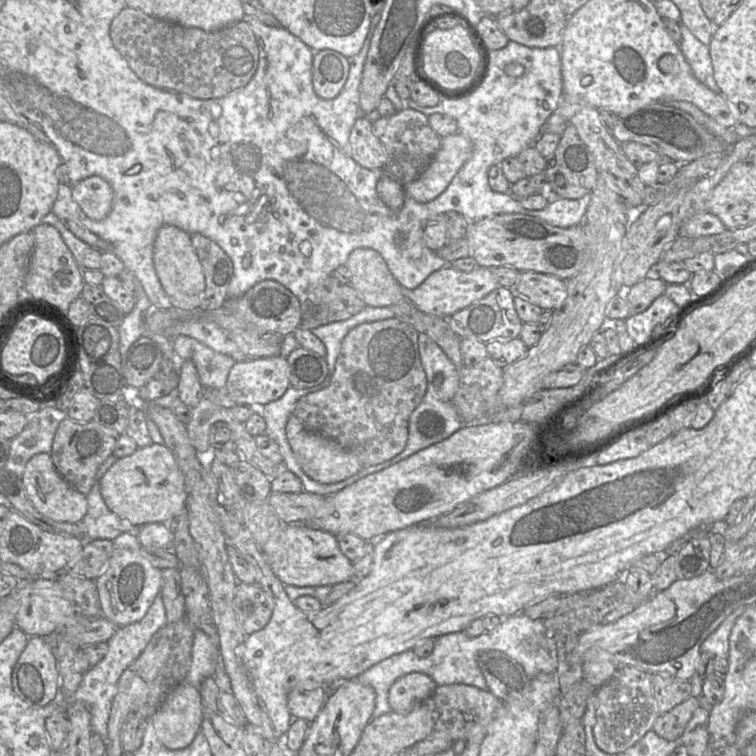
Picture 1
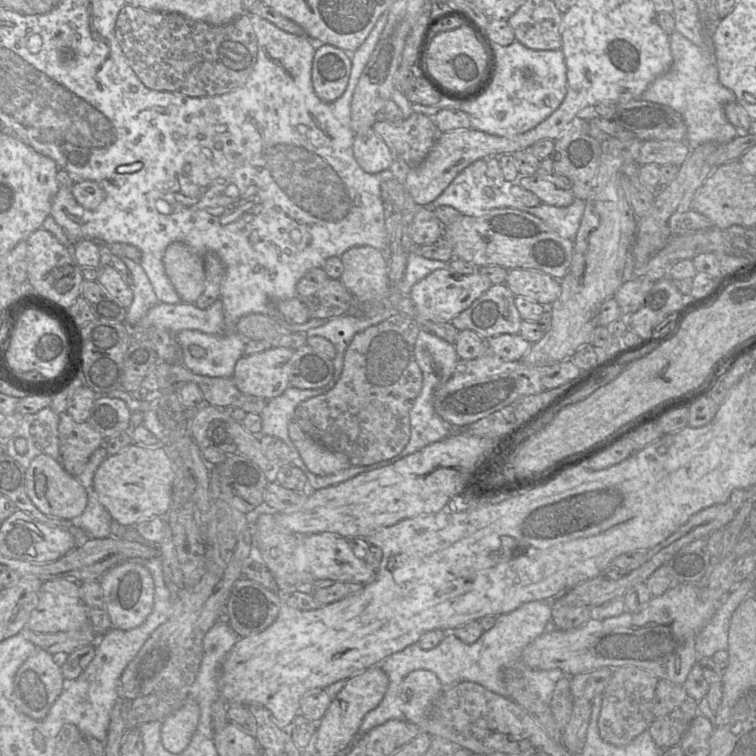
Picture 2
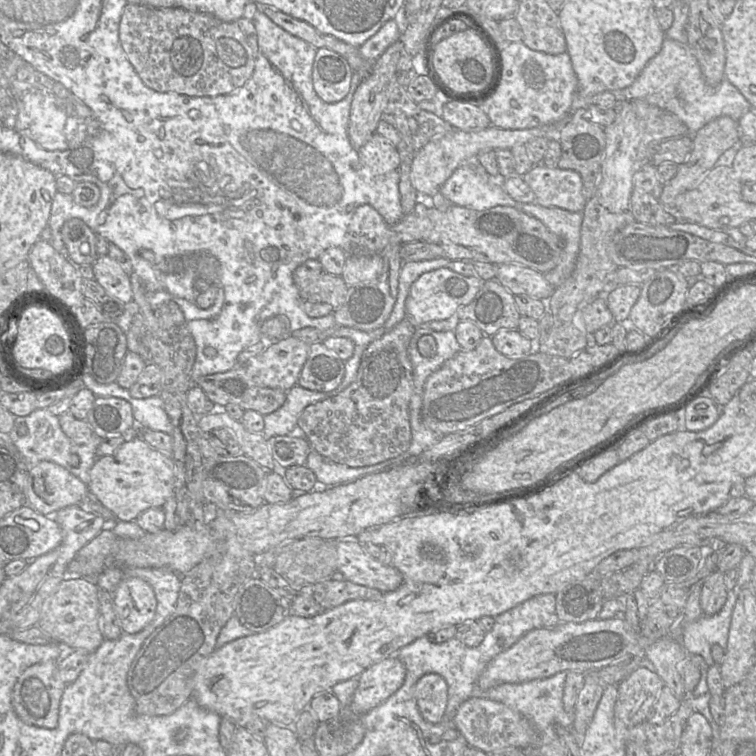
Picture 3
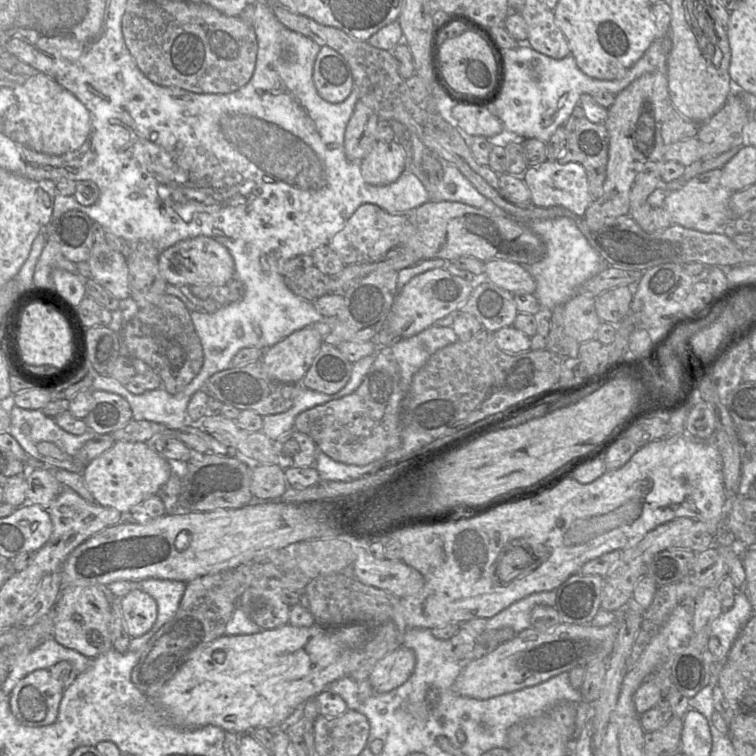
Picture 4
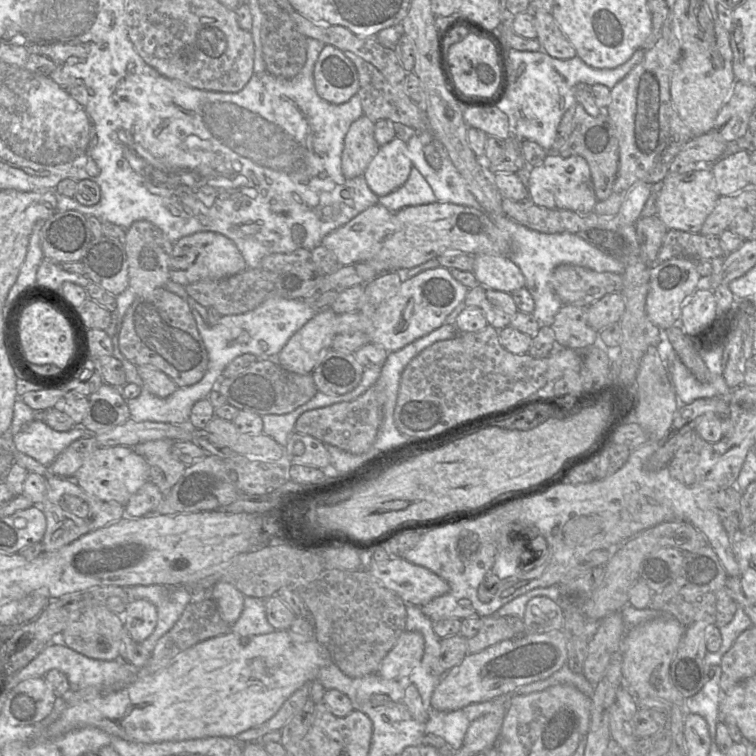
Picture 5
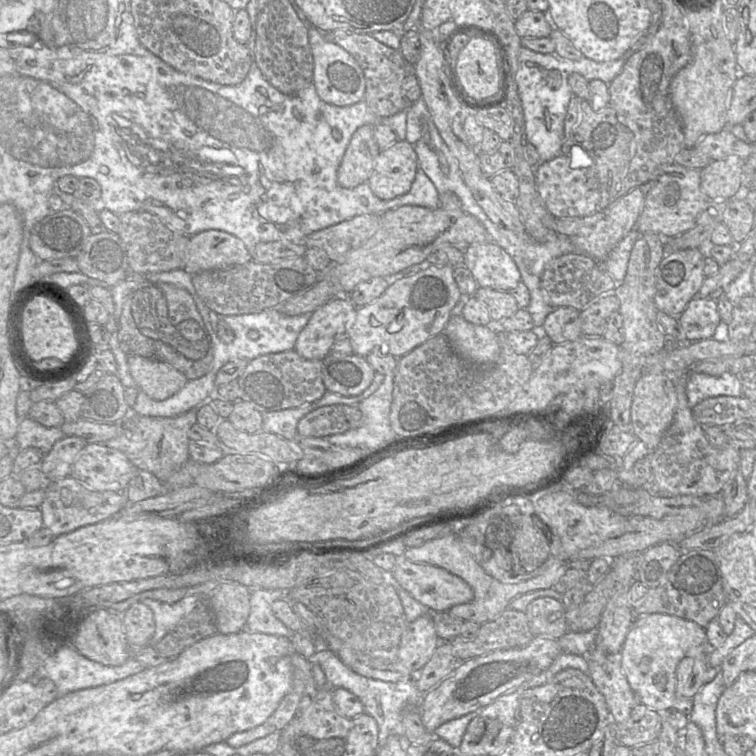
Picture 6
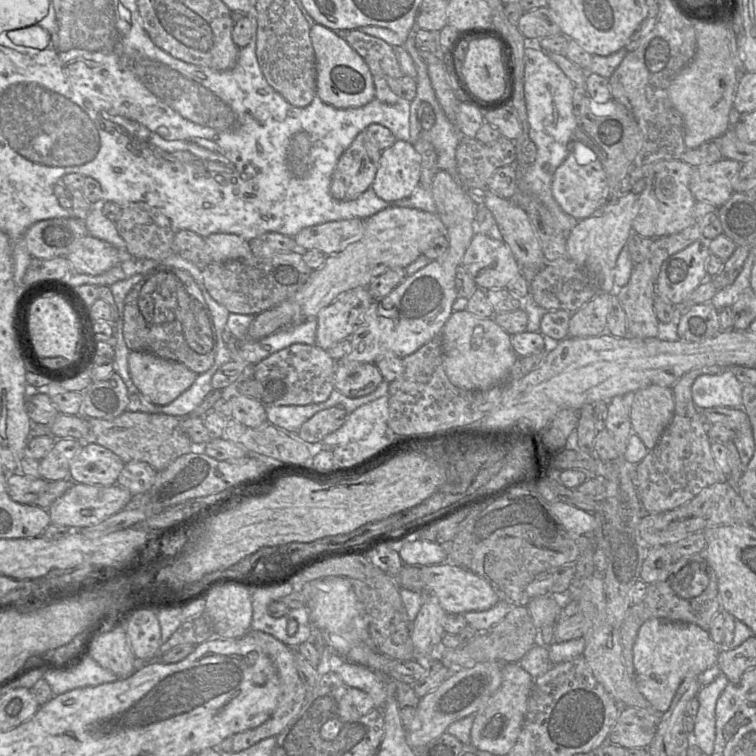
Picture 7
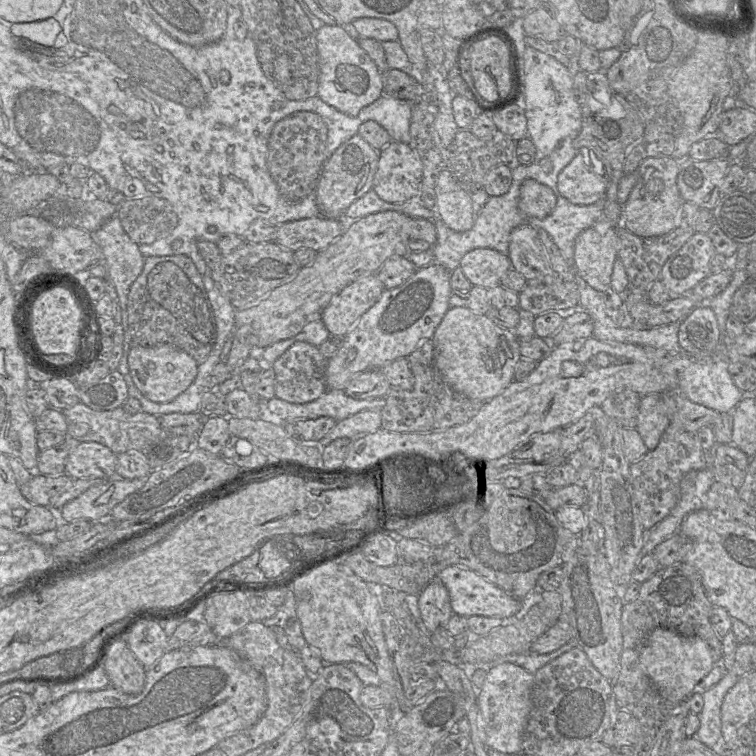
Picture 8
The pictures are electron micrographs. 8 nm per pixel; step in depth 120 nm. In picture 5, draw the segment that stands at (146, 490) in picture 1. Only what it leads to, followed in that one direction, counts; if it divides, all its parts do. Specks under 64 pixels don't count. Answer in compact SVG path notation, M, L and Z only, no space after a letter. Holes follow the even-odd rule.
M98 447L75 473L74 481L92 497L106 502L115 501L125 506L129 499L149 481L149 466L131 447Z

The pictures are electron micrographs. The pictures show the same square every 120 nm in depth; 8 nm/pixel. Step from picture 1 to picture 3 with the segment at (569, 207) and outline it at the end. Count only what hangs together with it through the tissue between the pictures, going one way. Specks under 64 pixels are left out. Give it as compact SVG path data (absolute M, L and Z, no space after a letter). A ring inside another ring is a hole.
M537 203L522 204L521 211L541 221L549 231L562 240L562 258L559 264L544 274L555 289L573 272L580 248L583 212L570 212L557 207L543 207Z

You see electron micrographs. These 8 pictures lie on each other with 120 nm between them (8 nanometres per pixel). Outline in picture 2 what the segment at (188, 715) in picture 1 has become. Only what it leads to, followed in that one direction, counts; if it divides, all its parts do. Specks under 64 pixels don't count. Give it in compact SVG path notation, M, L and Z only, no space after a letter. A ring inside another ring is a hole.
M191 698L166 717L161 726L161 742L172 754L182 753L190 744L200 718L198 704Z

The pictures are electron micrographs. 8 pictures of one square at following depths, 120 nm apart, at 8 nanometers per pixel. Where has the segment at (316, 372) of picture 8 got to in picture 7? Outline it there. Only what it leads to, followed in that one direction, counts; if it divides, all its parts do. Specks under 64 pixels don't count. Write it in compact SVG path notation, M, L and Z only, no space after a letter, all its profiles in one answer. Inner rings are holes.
M296 343L263 359L254 366L253 379L262 386L265 406L308 405L326 401L334 388L336 361L316 345Z

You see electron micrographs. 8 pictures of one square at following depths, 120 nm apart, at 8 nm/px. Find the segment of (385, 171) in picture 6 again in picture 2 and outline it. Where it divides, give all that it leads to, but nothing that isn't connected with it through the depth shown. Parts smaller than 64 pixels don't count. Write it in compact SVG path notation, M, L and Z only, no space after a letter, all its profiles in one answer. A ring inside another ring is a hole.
M372 127L355 134L353 154L359 166L370 174L389 169L392 162L388 146Z

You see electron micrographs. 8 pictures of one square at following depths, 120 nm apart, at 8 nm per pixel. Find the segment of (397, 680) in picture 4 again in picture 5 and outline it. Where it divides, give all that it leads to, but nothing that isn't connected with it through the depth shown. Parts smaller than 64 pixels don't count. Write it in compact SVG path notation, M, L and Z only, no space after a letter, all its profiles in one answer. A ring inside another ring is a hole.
M405 630L380 664L377 674L387 680L409 676L424 654L424 637L418 631Z

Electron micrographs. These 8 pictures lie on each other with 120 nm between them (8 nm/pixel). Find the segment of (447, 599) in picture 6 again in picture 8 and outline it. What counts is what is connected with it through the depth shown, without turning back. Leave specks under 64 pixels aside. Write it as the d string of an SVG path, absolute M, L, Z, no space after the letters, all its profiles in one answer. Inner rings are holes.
M448 566L437 575L447 588L453 614L468 618L485 616L506 619L514 617L522 609L522 601L489 582L473 570L462 566Z

